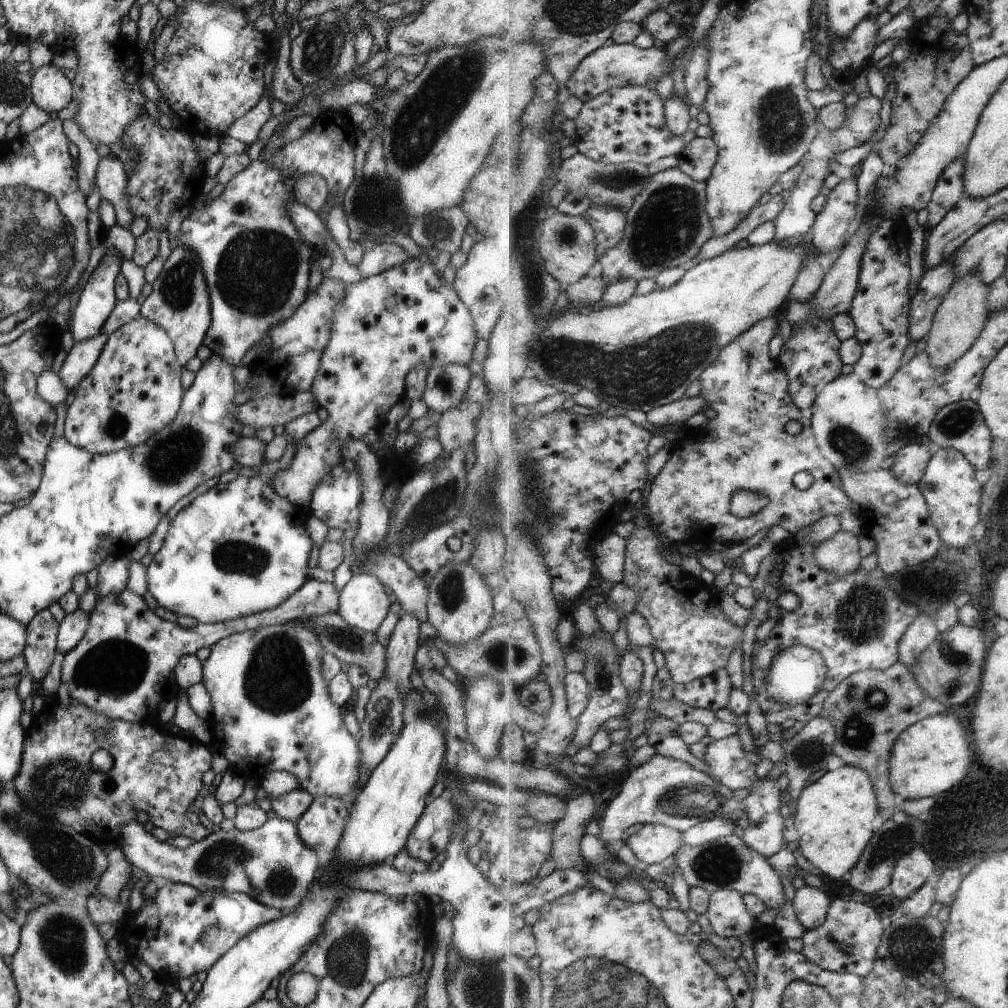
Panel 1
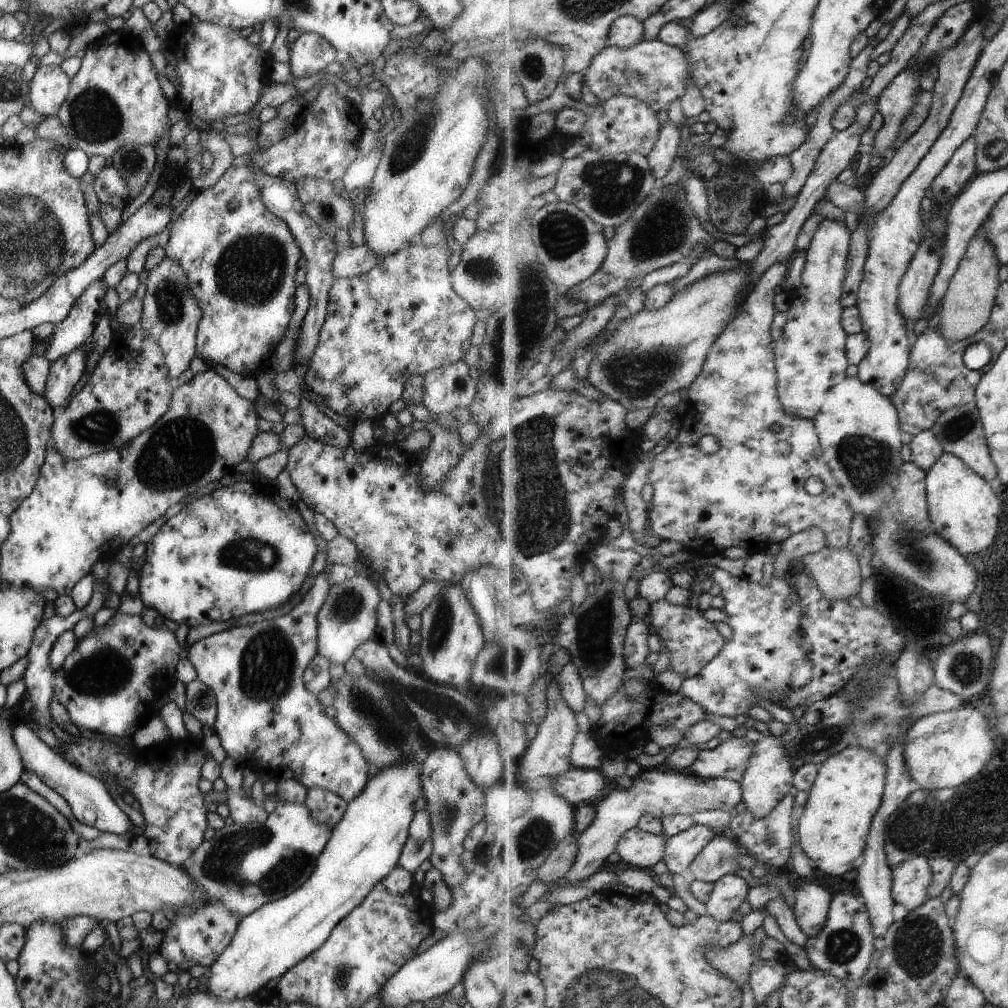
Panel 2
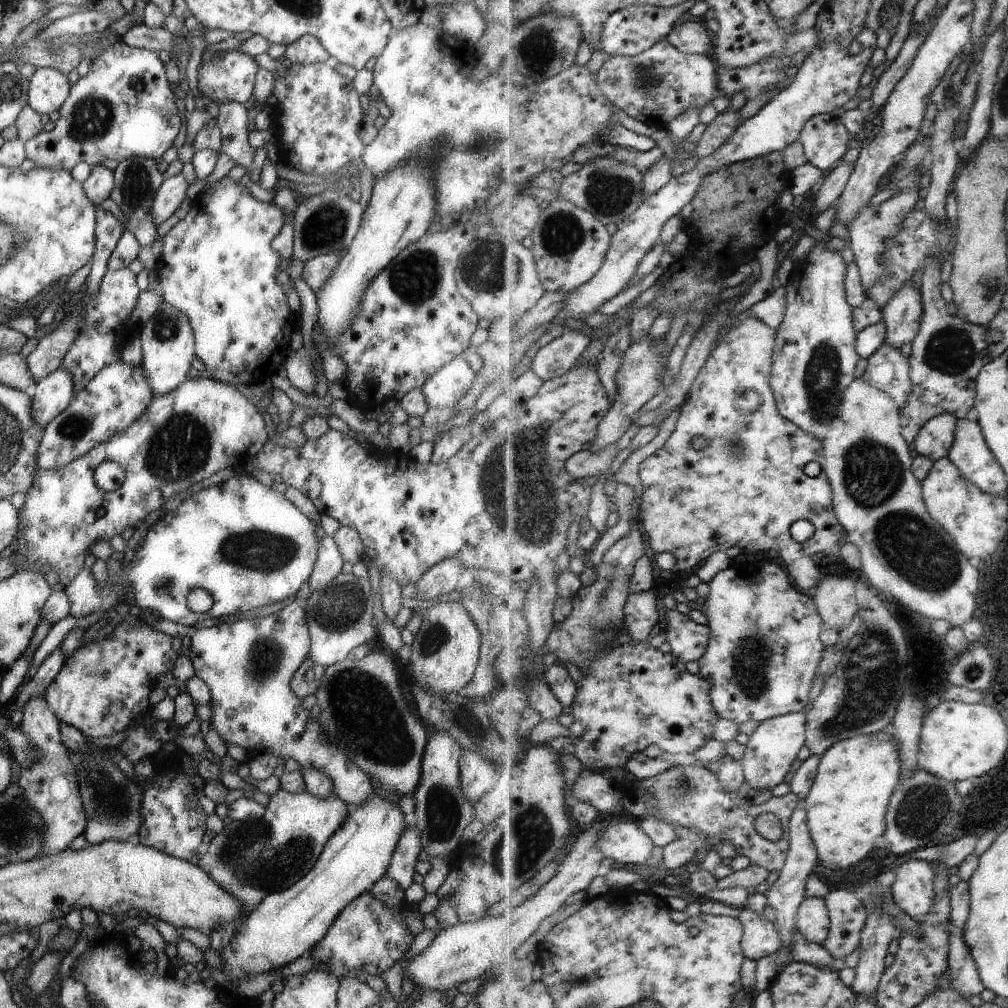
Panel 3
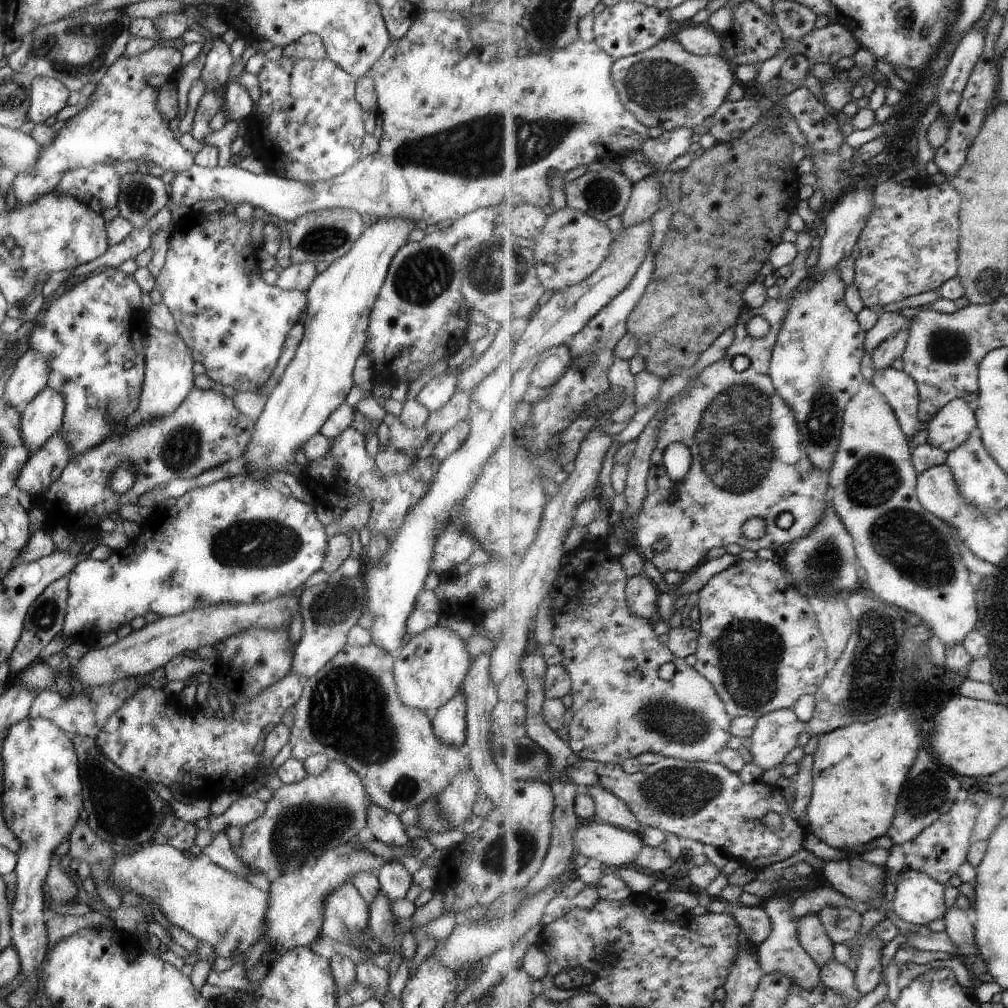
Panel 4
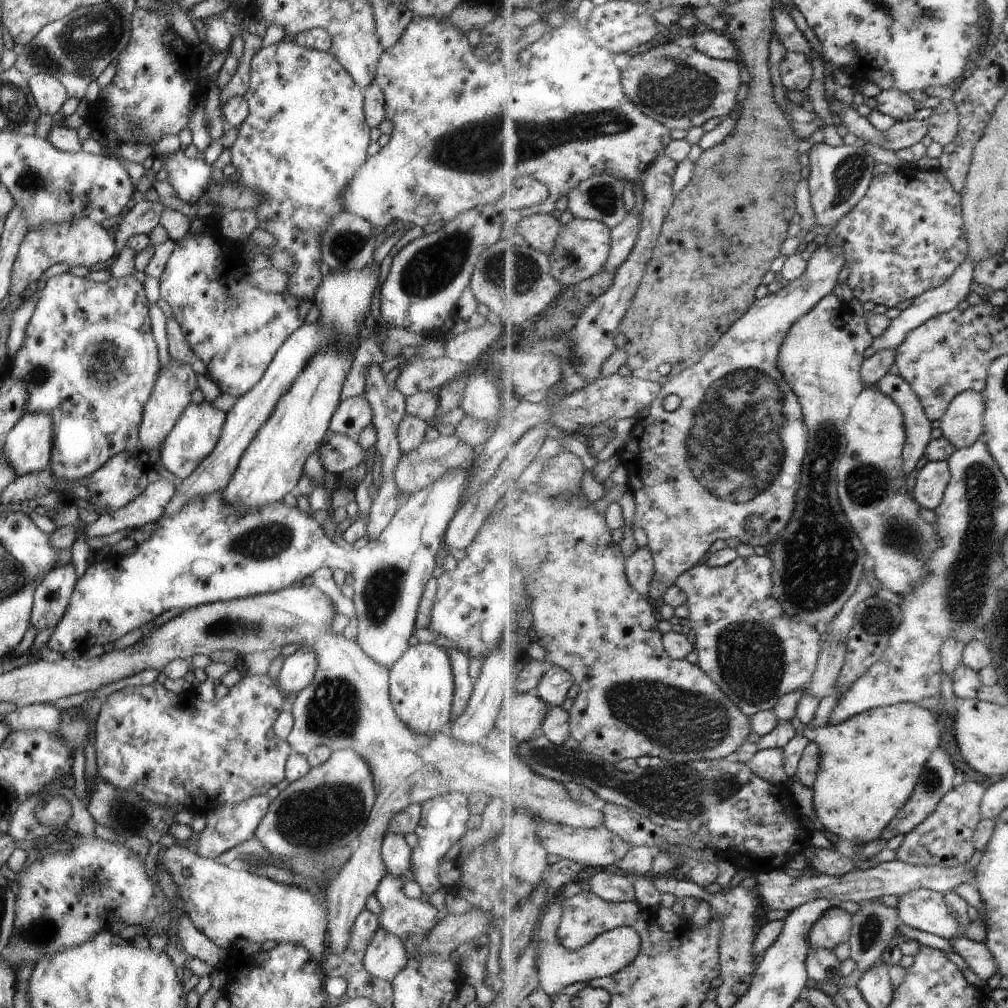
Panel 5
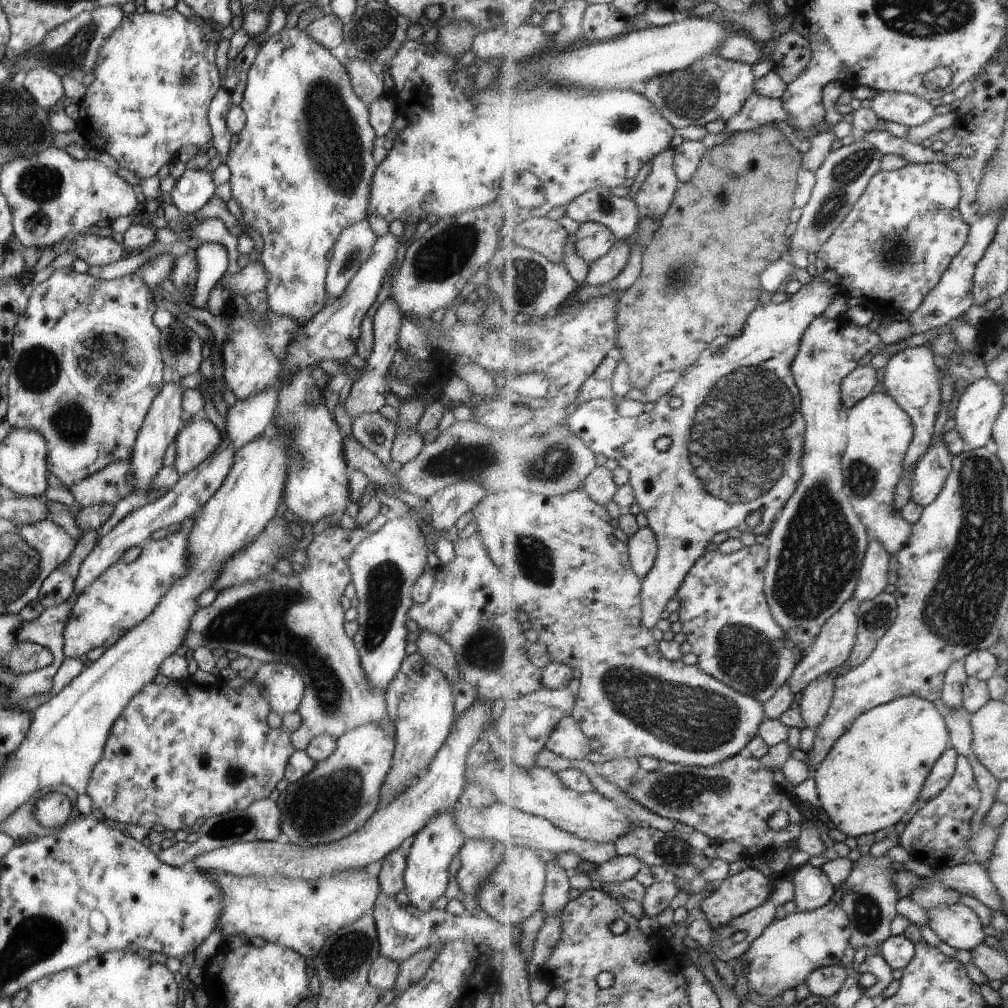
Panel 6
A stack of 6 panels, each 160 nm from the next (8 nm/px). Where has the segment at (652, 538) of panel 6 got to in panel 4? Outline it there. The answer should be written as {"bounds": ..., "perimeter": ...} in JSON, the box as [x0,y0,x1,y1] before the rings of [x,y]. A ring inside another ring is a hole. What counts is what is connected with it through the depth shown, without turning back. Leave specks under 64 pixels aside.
{"bounds":[626,572,661,620],"perimeter":[[[644,572],[628,579],[626,594],[635,614],[639,614],[645,620],[654,620],[658,617],[658,601],[661,592]]]}

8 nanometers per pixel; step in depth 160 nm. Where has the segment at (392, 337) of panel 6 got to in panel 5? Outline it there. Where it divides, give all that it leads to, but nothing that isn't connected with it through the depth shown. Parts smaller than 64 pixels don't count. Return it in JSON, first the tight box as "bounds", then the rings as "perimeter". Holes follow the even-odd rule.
{"bounds":[328,393,371,441],"perimeter":[[[361,393],[350,398],[342,399],[331,416],[328,430],[332,433],[343,434],[357,441],[359,433],[371,423],[371,406]]]}

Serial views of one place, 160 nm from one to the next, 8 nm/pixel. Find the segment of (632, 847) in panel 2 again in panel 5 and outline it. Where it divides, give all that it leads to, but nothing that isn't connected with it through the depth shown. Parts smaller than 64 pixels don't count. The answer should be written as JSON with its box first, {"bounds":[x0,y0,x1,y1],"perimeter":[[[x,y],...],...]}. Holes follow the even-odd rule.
{"bounds":[538,820,631,870],"perimeter":[[[541,820],[538,834],[549,854],[570,859],[575,863],[580,863],[584,868],[615,870],[619,860],[623,860],[627,856],[627,852],[631,851],[631,846],[621,836],[611,832],[606,825],[601,826],[601,828],[581,830],[568,825]]]}

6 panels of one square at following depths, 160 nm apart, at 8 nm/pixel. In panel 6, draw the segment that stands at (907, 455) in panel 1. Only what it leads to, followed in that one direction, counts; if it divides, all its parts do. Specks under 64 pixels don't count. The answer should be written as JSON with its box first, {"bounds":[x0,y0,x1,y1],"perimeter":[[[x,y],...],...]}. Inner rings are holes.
{"bounds":[953,376,1007,449],"perimeter":[[[987,376],[974,384],[967,385],[959,400],[953,405],[954,428],[963,434],[968,449],[985,447],[989,440],[994,440],[994,428],[1003,412],[1003,406],[1006,403],[1005,396],[1007,392],[1003,384],[997,384],[995,380]]]}

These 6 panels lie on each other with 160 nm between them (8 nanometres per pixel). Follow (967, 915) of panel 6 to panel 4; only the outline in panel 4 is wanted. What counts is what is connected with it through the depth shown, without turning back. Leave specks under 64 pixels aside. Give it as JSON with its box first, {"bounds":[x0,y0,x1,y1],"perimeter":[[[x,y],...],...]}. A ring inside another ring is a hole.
{"bounds":[893,867,947,927],"perimeter":[[[905,867],[895,881],[893,906],[903,920],[926,927],[933,920],[945,918],[945,912],[947,912],[945,885],[942,885],[925,871]]]}

